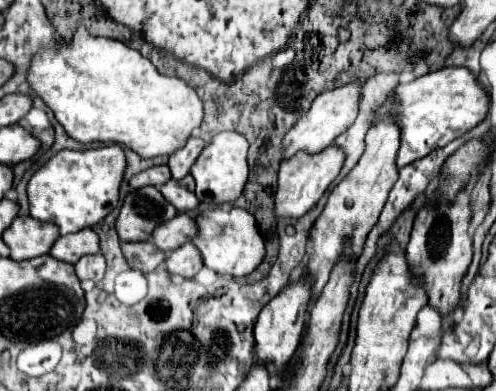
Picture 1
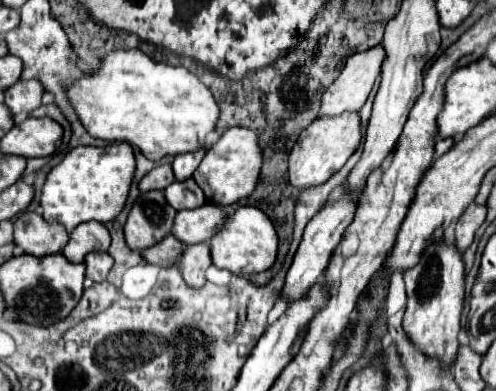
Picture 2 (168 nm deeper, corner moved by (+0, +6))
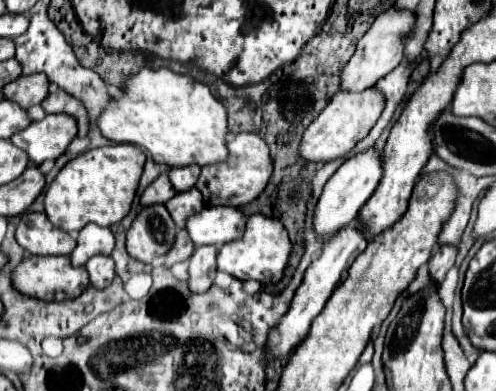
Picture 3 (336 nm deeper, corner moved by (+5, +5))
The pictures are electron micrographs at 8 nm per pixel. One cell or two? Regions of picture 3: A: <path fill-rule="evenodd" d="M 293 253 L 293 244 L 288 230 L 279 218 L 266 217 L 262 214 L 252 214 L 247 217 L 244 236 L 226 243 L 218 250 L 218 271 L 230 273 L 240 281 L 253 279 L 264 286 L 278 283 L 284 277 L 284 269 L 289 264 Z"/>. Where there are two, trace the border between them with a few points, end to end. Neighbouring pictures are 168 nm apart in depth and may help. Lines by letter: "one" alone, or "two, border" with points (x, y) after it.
A: one

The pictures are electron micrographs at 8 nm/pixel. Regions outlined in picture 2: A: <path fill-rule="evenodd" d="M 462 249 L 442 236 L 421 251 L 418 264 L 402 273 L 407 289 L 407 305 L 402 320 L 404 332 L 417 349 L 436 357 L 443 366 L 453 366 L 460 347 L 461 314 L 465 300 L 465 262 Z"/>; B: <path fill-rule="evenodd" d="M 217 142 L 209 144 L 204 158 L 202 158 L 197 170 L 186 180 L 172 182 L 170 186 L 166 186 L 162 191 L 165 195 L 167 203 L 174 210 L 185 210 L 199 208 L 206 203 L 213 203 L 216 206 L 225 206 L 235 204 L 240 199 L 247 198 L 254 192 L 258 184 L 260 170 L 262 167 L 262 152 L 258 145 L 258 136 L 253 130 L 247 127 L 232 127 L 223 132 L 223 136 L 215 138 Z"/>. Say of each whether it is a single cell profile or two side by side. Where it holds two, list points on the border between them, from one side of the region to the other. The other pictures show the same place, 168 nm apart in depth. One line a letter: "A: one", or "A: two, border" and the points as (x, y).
A: one
B: two, border (191, 178), (204, 193), (208, 202)

